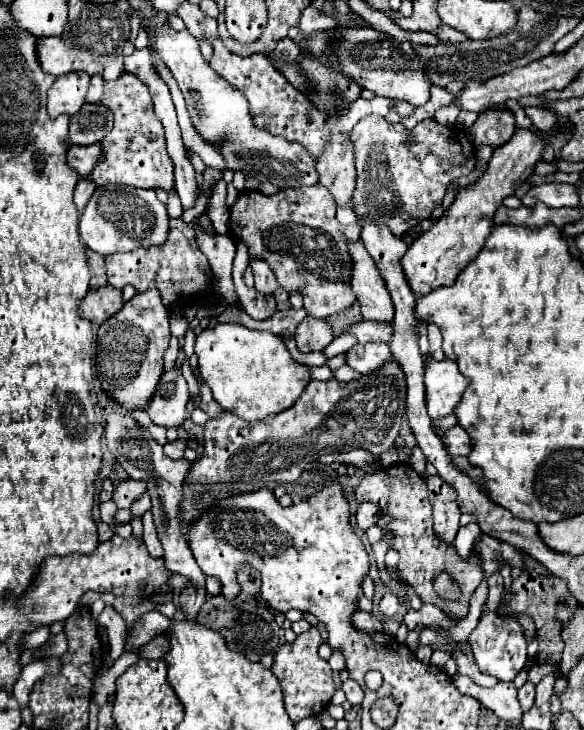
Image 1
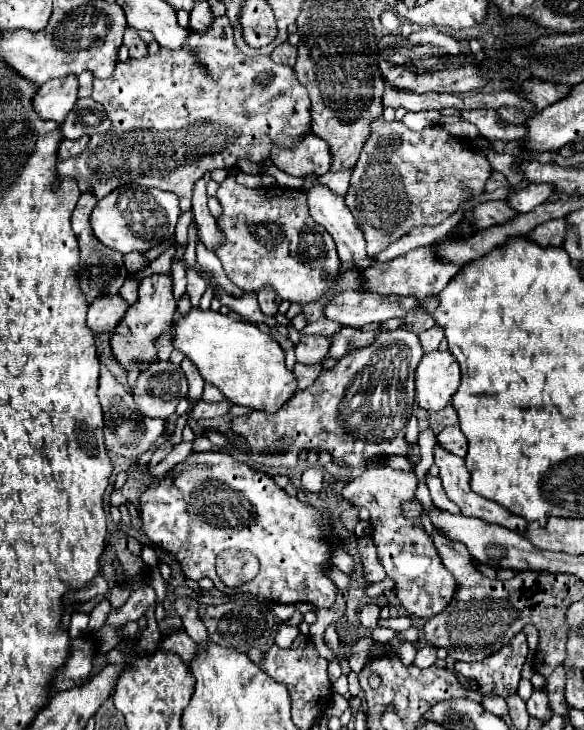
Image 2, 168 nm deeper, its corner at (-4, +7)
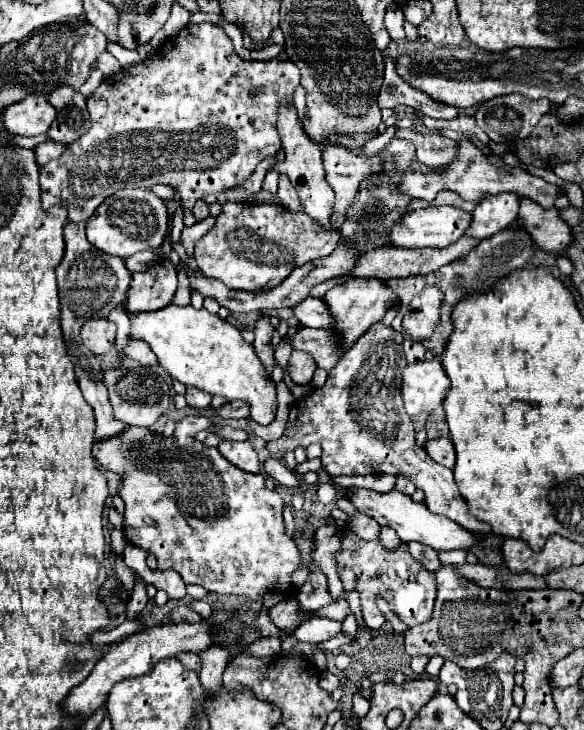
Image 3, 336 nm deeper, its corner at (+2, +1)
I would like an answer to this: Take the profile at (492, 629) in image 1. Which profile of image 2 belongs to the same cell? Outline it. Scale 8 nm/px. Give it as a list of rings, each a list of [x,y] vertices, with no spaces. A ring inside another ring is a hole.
[[[518,633],[494,655],[476,663],[456,663],[456,671],[464,677],[472,677],[480,683],[482,693],[494,691],[500,697],[508,697],[516,691],[522,665],[528,657],[526,635]]]

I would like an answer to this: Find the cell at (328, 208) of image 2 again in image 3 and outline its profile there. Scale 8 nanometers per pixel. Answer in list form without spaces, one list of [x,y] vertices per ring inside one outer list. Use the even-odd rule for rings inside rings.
[[[280,105],[280,117],[278,117],[278,133],[282,139],[282,147],[286,151],[286,161],[273,166],[273,169],[288,175],[292,181],[294,189],[300,195],[304,213],[320,221],[322,227],[330,229],[330,215],[332,215],[332,205],[334,205],[334,191],[326,181],[324,165],[322,165],[322,147],[314,143],[302,129],[302,123],[298,119],[298,111],[294,105]]]

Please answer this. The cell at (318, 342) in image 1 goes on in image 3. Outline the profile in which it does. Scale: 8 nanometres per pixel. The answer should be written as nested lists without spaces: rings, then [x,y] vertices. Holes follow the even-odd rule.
[[[292,351],[292,357],[288,361],[286,371],[296,385],[308,385],[312,381],[314,371],[316,371],[316,363],[312,361],[312,357],[308,353]]]

